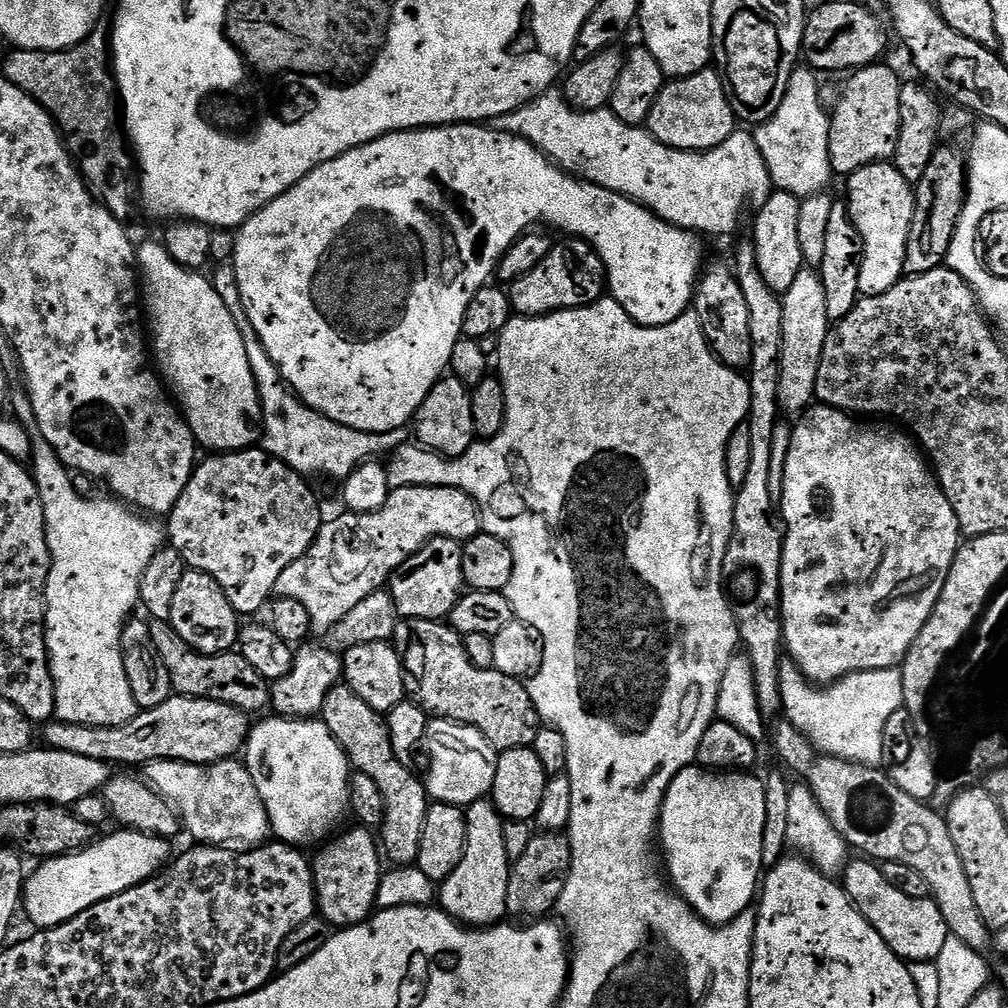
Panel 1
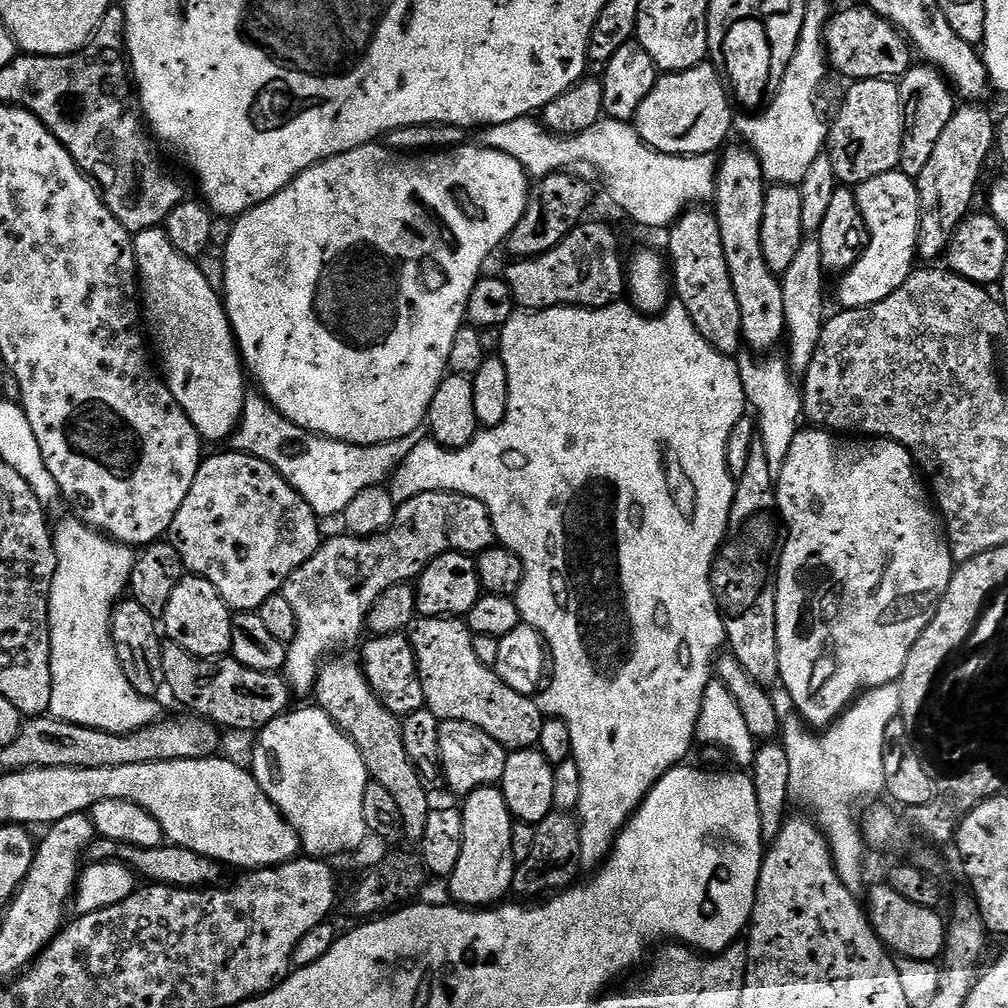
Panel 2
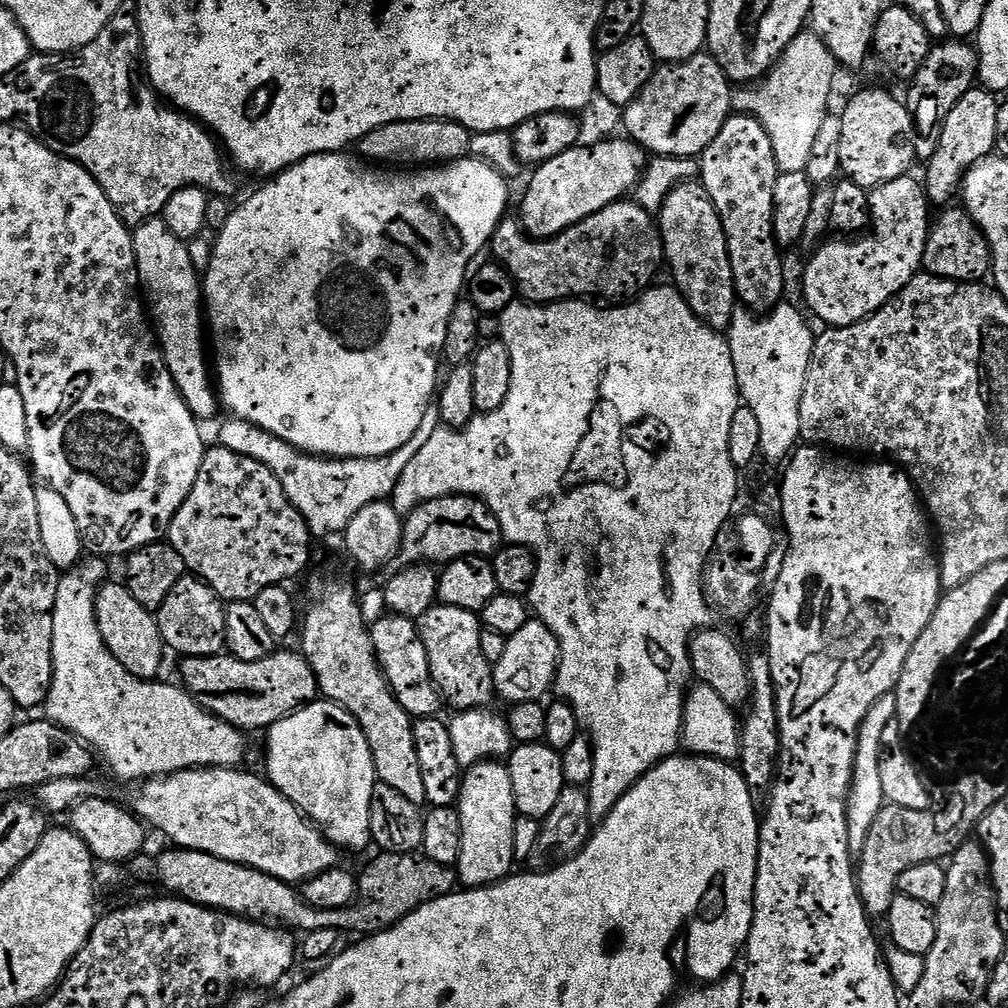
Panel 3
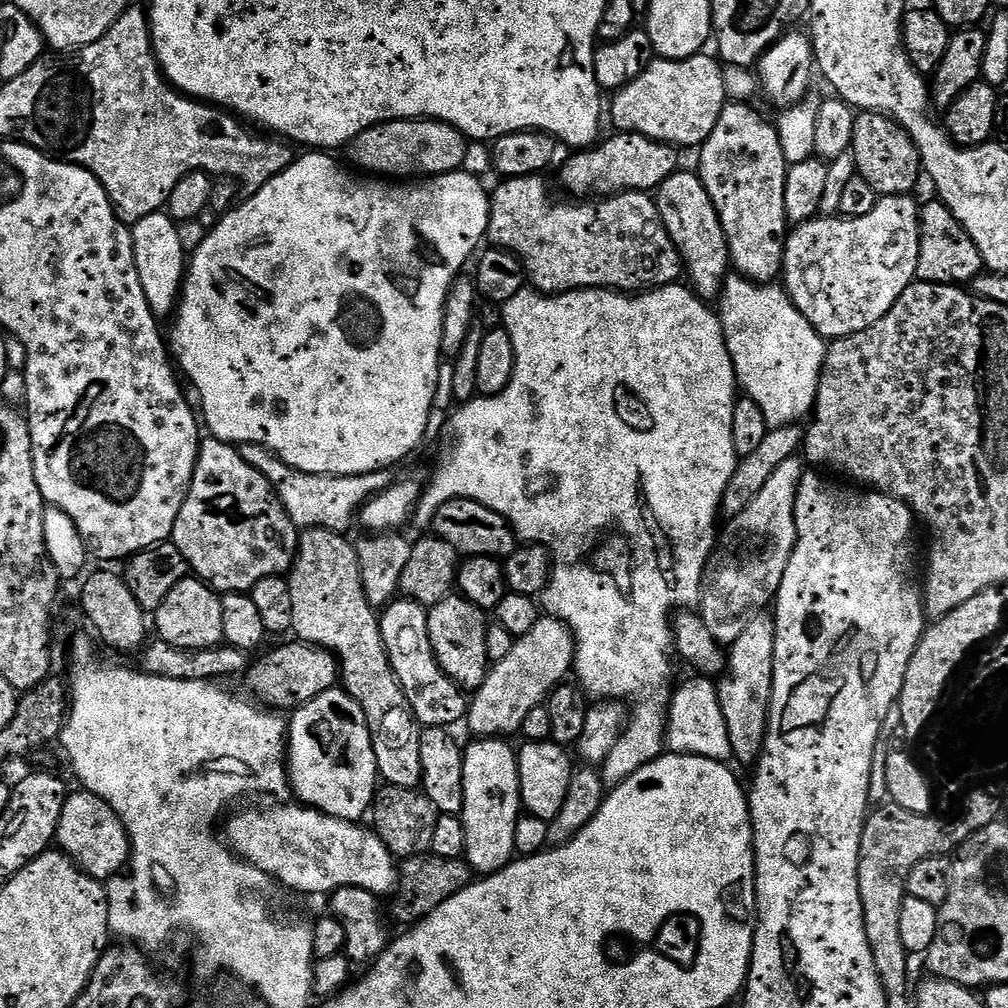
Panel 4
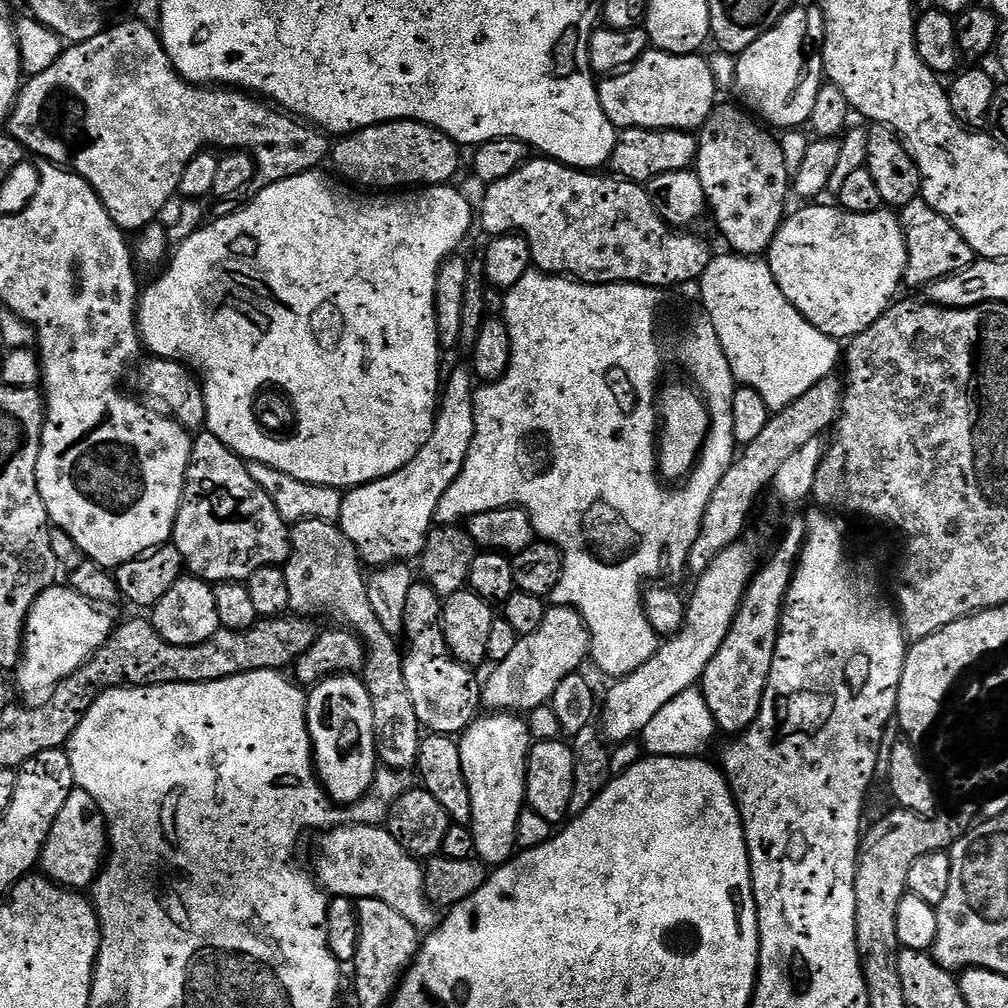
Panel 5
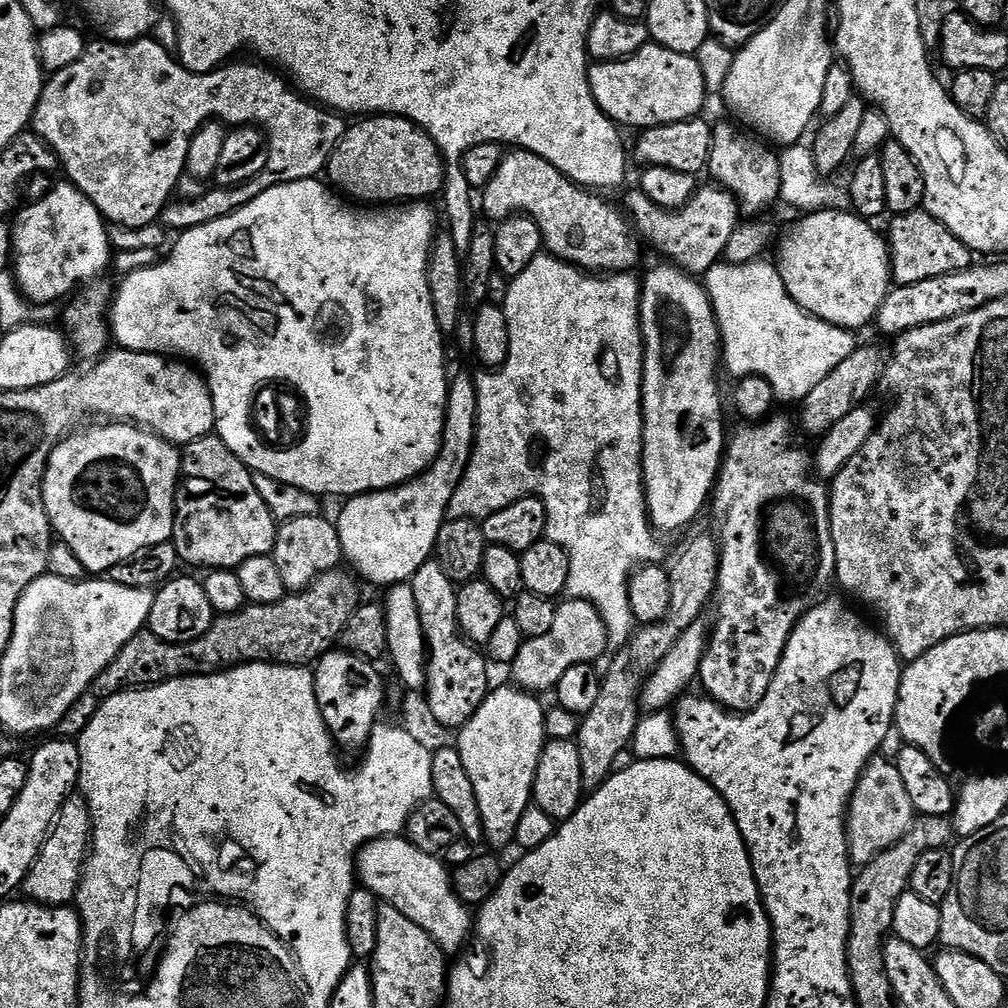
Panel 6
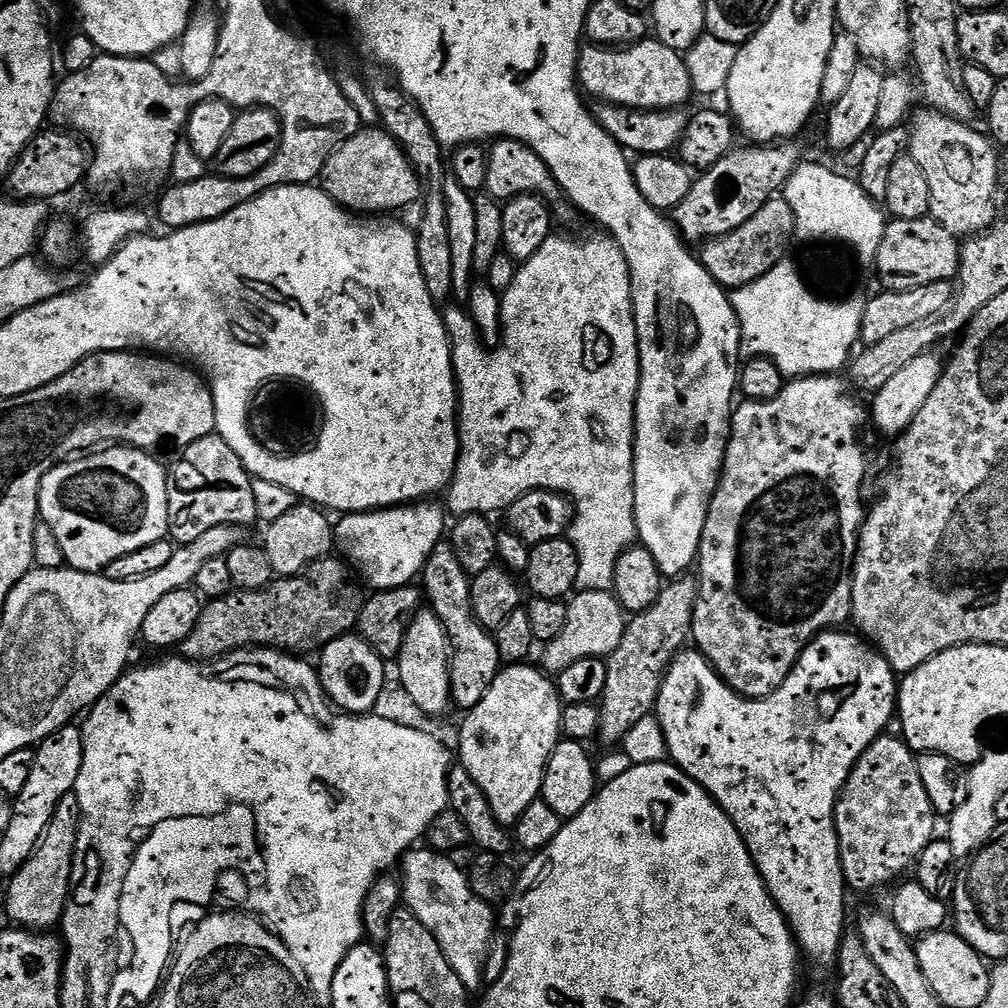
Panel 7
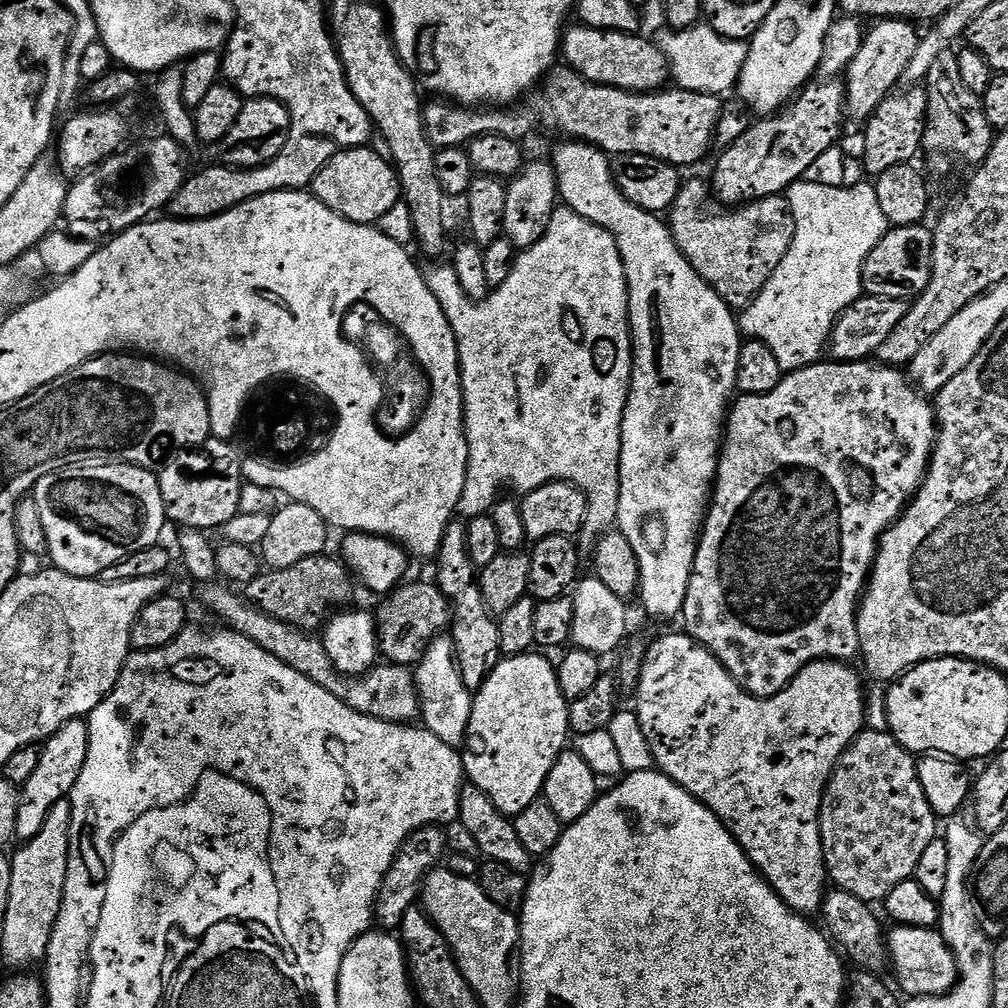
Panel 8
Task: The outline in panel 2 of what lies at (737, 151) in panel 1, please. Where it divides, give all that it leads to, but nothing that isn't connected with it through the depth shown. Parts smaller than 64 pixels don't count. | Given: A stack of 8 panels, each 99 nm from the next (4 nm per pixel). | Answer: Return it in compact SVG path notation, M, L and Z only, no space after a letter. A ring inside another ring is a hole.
M523 116L514 118L514 122L481 128L478 136L483 147L510 154L532 178L571 169L571 164L588 163L590 167L600 171L609 198L634 223L641 224L644 228L667 229L676 223L685 210L703 205L716 195L718 160L715 155L662 154L651 148L626 120L601 118L597 124L590 126L590 130L582 130L582 134L558 136L555 132L549 132L539 119Z

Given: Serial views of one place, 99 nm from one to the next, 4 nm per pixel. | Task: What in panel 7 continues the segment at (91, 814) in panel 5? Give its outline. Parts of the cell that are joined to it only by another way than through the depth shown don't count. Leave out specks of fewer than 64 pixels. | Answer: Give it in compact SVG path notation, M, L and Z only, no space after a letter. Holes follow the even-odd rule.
M73 791L58 802L54 818L50 818L50 826L46 826L36 853L7 881L8 897L4 900L4 908L13 925L25 930L52 930L55 924L57 927L63 921L72 886L72 863L79 825L80 807Z

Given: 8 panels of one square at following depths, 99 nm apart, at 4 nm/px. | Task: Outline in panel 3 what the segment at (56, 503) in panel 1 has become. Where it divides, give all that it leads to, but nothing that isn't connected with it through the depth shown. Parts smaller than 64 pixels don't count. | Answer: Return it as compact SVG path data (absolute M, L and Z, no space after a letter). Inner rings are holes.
M100 558L92 559L96 560L85 559L83 562L77 564L75 568L65 571L60 577L58 598L54 606L54 650L52 651L54 674L52 675L52 689L46 701L46 709L48 708L48 712L46 712L47 719L66 730L70 730L79 740L84 741L99 759L101 756L108 763L109 770L118 779L132 780L128 782L143 782L170 772L185 772L188 768L234 768L243 765L244 739L246 739L246 736L241 729L230 726L225 720L219 720L218 717L213 716L212 713L208 712L196 701L196 697L191 692L185 690L183 687L177 686L175 688L172 684L160 684L161 682L134 678L134 674L127 672L118 662L118 658L114 658L114 654L110 654L110 650L102 638L98 622L96 621L96 596L101 584L105 583L106 580L106 576L104 576L105 561Z

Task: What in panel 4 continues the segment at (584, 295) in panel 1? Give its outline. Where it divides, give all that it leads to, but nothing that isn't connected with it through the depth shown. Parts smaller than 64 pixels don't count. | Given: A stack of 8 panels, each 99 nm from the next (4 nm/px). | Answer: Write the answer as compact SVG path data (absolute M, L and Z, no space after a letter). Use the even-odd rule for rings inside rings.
M543 175L501 179L500 185L491 189L488 201L487 243L492 243L489 245L493 249L511 252L518 257L520 265L524 267L527 283L535 291L559 294L599 288L639 294L648 289L665 288L681 279L684 263L680 261L670 234L666 234L662 226L655 199L647 191L617 192L587 202L555 204L548 197L544 179Z

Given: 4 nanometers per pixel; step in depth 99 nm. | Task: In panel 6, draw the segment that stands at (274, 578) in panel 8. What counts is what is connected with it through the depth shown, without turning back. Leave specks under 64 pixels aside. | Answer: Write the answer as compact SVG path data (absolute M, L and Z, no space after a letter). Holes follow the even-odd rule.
M344 570L324 572L317 580L313 580L303 592L285 594L273 604L248 604L225 616L217 615L212 621L210 630L202 634L202 638L194 638L194 642L171 644L158 634L147 630L134 634L132 638L116 655L114 660L92 684L91 689L80 696L70 713L73 733L79 734L86 730L92 715L101 703L116 695L117 692L127 692L133 688L150 688L154 684L165 684L168 680L181 680L184 676L209 676L219 672L229 672L242 664L285 664L291 668L315 665L316 661L326 652L333 651L340 635L346 630L350 618L361 607L360 588L344 573Z

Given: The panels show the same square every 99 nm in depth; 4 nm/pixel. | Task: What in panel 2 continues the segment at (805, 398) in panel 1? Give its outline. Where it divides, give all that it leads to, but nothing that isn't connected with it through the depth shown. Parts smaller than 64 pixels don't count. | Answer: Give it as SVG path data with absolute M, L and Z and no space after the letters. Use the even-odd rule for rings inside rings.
M805 238L802 246L790 262L790 270L782 273L780 285L782 298L786 305L786 345L788 353L786 359L791 371L802 374L810 366L810 358L814 358L814 350L818 346L818 338L822 338L826 311L824 312L824 263L819 239Z

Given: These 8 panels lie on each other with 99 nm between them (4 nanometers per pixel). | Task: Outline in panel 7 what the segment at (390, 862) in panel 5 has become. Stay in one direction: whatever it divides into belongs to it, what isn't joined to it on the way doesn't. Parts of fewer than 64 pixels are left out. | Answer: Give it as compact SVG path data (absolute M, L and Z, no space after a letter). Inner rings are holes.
M420 850L405 852L399 865L403 907L410 909L414 918L438 938L438 946L442 946L442 954L446 954L446 962L450 962L454 974L462 978L462 986L476 994L484 980L484 963L492 944L493 905L474 894L469 873L454 866L447 855L431 850L416 851Z

